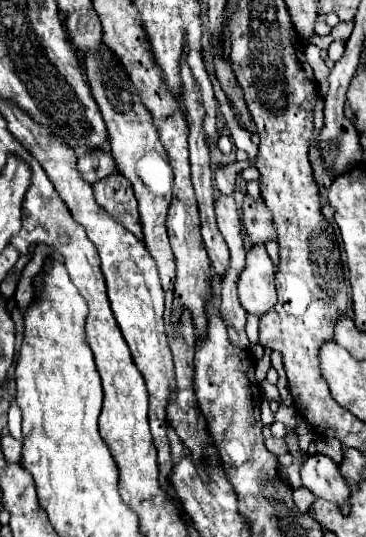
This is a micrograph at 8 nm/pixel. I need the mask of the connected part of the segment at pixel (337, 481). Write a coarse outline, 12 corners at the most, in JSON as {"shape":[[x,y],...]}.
{"shape":[[307,454],[303,486],[349,512],[349,486],[337,464],[323,454]]}

